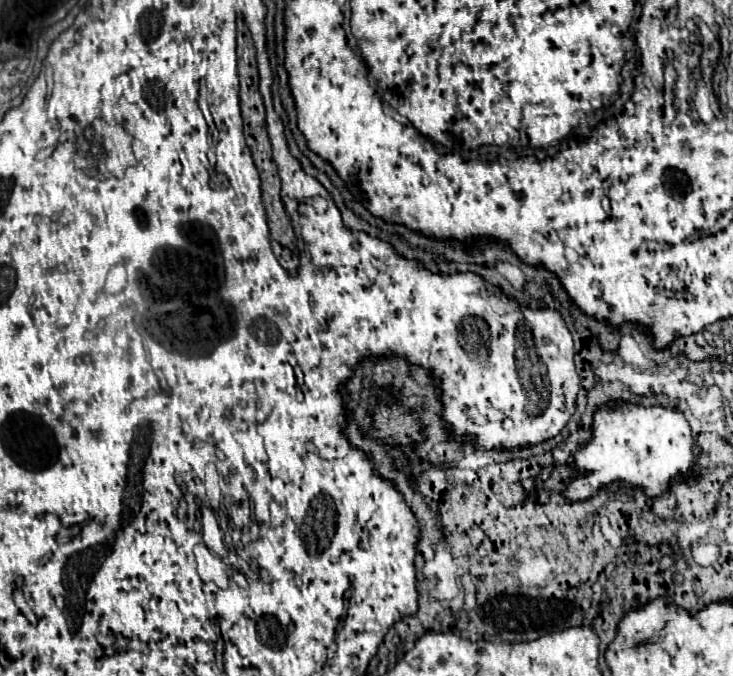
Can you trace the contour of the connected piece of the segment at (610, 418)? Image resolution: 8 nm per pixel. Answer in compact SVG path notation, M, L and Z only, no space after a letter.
M641 404L603 406L595 414L593 440L575 454L575 466L583 466L591 474L569 482L567 500L585 500L613 480L643 486L647 496L659 496L669 488L669 482L687 478L687 470L695 462L695 452L697 446L693 444L689 424L679 410L661 406L645 408Z

